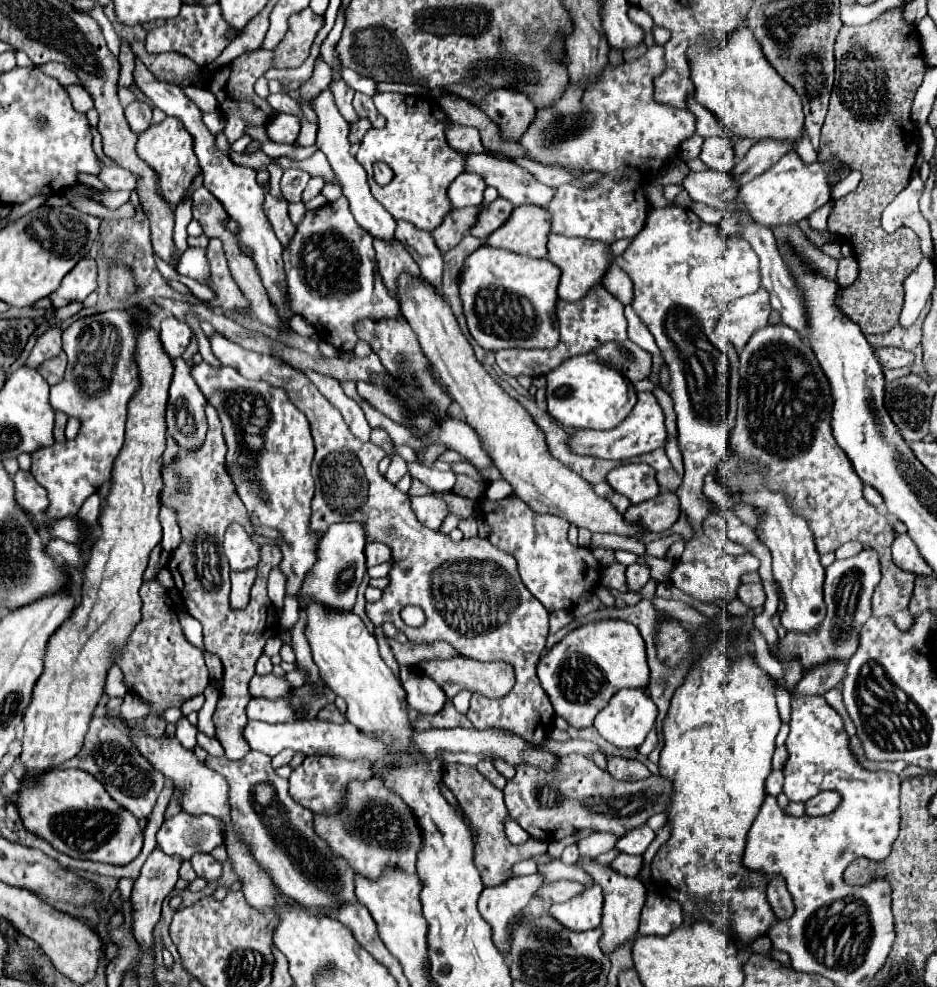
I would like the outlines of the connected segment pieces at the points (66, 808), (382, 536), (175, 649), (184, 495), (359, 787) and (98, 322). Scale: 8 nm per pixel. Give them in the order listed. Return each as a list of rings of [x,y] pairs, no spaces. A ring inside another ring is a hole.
[[[77,768],[51,770],[43,776],[25,780],[23,788],[17,796],[17,808],[19,808],[19,814],[21,814],[27,830],[31,830],[33,834],[39,834],[55,850],[59,850],[71,858],[77,858],[77,860],[93,860],[93,862],[123,866],[123,864],[129,864],[131,860],[135,860],[143,848],[143,830],[139,828],[139,820],[129,810],[123,810],[103,790],[103,784],[97,782],[85,770],[77,770]]]
[[[213,332],[209,342],[215,358],[225,366],[233,366],[245,378],[267,380],[273,386],[299,394],[299,408],[311,424],[317,450],[313,460],[315,496],[311,530],[323,536],[335,522],[359,522],[367,534],[367,542],[381,542],[391,548],[393,564],[387,574],[389,586],[383,588],[381,600],[365,606],[365,614],[375,624],[381,658],[385,660],[385,648],[389,647],[381,626],[393,622],[411,642],[447,640],[465,658],[479,662],[509,662],[515,670],[513,690],[497,700],[473,692],[467,718],[477,730],[509,730],[535,744],[545,740],[553,730],[555,710],[543,692],[535,670],[549,634],[549,612],[543,604],[535,602],[531,592],[523,586],[515,558],[489,540],[475,536],[453,542],[447,534],[425,528],[415,518],[409,496],[399,492],[397,486],[387,482],[379,472],[377,466],[385,458],[385,450],[373,442],[359,442],[349,432],[339,410],[335,410],[304,374],[271,356],[245,350],[219,332]],[[407,604],[423,608],[427,622],[421,628],[409,628],[401,620],[399,612]]]
[[[153,580],[145,582],[139,594],[143,600],[141,620],[129,634],[127,644],[115,658],[115,664],[125,674],[127,690],[153,706],[153,714],[141,720],[141,726],[147,728],[151,736],[161,736],[165,734],[165,720],[161,720],[159,714],[171,706],[179,708],[195,694],[203,694],[203,690],[209,686],[209,670],[203,658],[193,658],[193,648],[179,626],[173,604],[169,598],[163,598],[163,594],[167,594],[165,588]]]
[[[207,406],[207,422],[209,430],[205,442],[199,450],[179,450],[179,454],[161,468],[163,490],[161,490],[161,506],[173,504],[177,512],[177,524],[181,530],[181,544],[171,552],[169,572],[173,576],[175,588],[179,588],[185,610],[189,616],[201,622],[205,648],[219,656],[223,662],[223,686],[217,702],[217,710],[213,714],[213,722],[217,726],[217,740],[225,748],[225,756],[229,760],[241,760],[251,748],[243,738],[243,726],[247,724],[247,702],[251,700],[247,692],[247,684],[255,674],[255,662],[263,654],[265,642],[277,634],[279,618],[271,608],[273,602],[267,596],[267,578],[271,568],[281,562],[279,546],[265,544],[261,548],[261,562],[257,566],[257,580],[251,590],[251,600],[245,610],[229,608],[229,566],[225,562],[225,554],[221,548],[221,540],[225,528],[231,522],[239,522],[249,535],[254,528],[243,502],[239,500],[235,486],[225,470],[225,440],[221,434],[221,422],[217,410]]]
[[[377,776],[367,782],[351,782],[347,786],[347,804],[335,816],[315,816],[315,832],[331,846],[333,854],[345,858],[351,868],[367,878],[379,878],[385,866],[403,866],[415,874],[417,850],[421,844],[419,826],[411,810],[399,796],[389,792]]]
[[[111,310],[101,312],[87,318],[77,318],[65,332],[63,332],[63,350],[69,356],[67,372],[63,380],[55,386],[51,386],[51,406],[57,410],[63,410],[67,416],[75,416],[83,422],[81,432],[75,440],[67,442],[55,442],[53,446],[39,448],[33,458],[31,474],[39,484],[49,492],[49,518],[63,518],[73,516],[79,512],[83,502],[99,490],[103,482],[111,478],[113,462],[119,456],[123,442],[125,442],[125,420],[127,420],[127,406],[129,400],[135,396],[135,392],[141,386],[139,374],[137,374],[137,362],[135,362],[135,344],[137,344],[137,332],[147,326],[147,318],[133,316],[125,310]]]

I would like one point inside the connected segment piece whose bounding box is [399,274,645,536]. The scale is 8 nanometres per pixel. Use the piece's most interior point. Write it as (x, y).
(515, 444)

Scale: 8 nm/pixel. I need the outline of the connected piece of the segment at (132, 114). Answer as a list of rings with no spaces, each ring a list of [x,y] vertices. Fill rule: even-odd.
[[[133,102],[125,108],[127,122],[135,134],[141,134],[141,130],[147,130],[151,126],[151,108],[145,102]]]

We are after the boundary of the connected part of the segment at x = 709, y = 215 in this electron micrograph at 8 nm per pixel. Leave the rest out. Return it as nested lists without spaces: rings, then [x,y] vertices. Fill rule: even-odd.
[[[693,202],[689,209],[697,214],[706,224],[717,225],[721,218],[723,218],[722,211],[711,208],[703,203]]]

